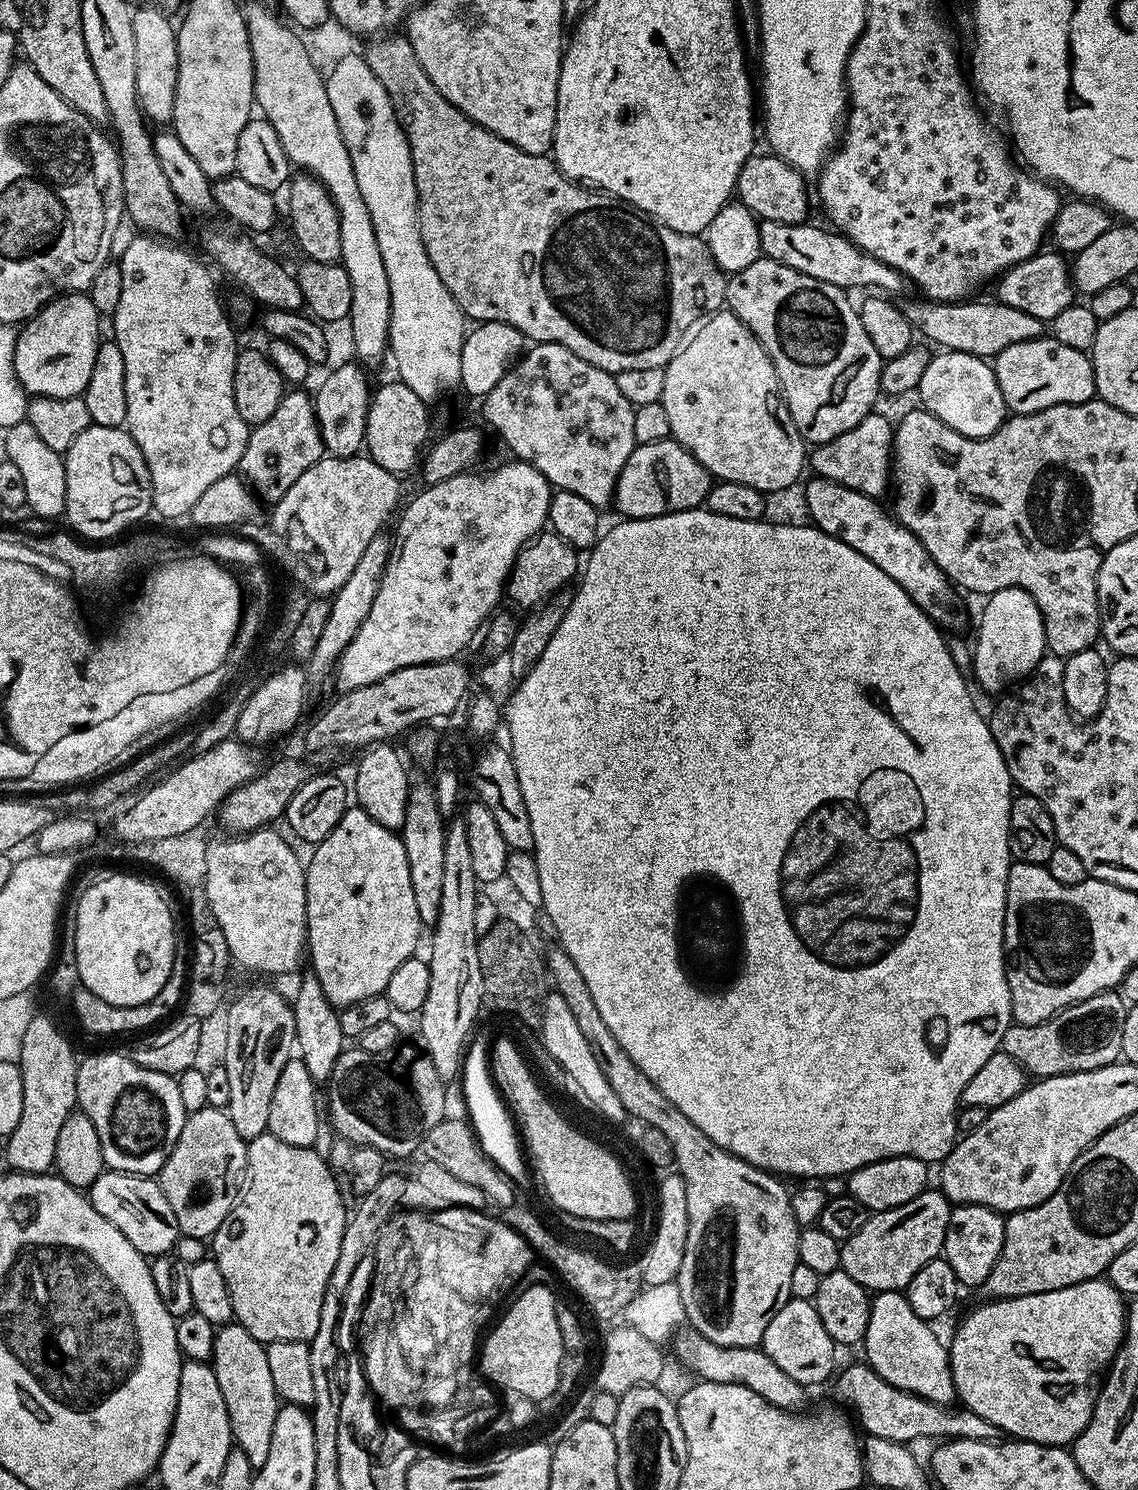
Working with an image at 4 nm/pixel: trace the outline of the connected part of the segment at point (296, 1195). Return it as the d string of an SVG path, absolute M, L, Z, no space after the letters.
M267 1131L258 1138L247 1141L248 1166L246 1179L242 1184L242 1191L236 1197L236 1205L226 1214L222 1226L210 1237L210 1256L216 1261L218 1270L222 1270L222 1278L226 1278L226 1290L230 1290L230 1306L235 1323L240 1324L258 1342L265 1346L274 1342L290 1342L291 1340L310 1341L318 1330L318 1318L322 1318L322 1298L326 1294L326 1286L330 1282L330 1274L334 1274L334 1262L338 1262L338 1250L342 1250L342 1234L344 1233L344 1222L346 1219L346 1208L344 1212L344 1200L340 1197L340 1188L328 1169L328 1164L316 1153L315 1147L299 1148L282 1142Z

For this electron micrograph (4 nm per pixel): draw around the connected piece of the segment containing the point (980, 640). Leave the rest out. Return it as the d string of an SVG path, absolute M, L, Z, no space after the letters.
M1003 588L987 597L984 609L980 612L980 629L976 632L976 649L972 652L972 672L976 680L988 692L1003 693L1020 683L1024 677L1031 674L1034 666L1045 656L1048 643L1044 619L1038 610L1038 602L1026 590L1021 588Z

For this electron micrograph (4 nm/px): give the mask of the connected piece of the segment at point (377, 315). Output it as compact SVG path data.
M245 3L243 10L254 62L255 103L259 111L260 108L264 111L261 112L263 119L274 126L274 134L278 134L278 142L282 142L282 150L286 150L289 165L296 167L297 164L300 167L297 169L319 180L338 210L338 230L342 234L339 263L350 278L350 290L354 294L350 325L352 344L356 347L355 359L364 366L376 364L383 356L385 359L389 351L390 278L386 278L386 265L378 250L378 237L374 235L374 222L370 222L366 198L362 198L358 178L354 178L350 150L346 150L342 130L338 130L338 118L334 118L334 106L330 106L325 77L314 70L295 27L289 26L279 15L276 17L264 4Z

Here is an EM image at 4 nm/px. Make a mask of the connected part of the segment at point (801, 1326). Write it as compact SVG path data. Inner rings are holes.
M788 1300L786 1306L782 1306L782 1310L778 1310L778 1314L774 1314L774 1319L770 1321L770 1326L766 1326L762 1347L766 1355L784 1373L790 1374L790 1378L794 1378L794 1382L805 1386L820 1384L823 1380L828 1379L828 1381L831 1381L837 1371L836 1351L838 1351L838 1345L835 1340L830 1338L830 1334L826 1334L826 1326L822 1326L822 1318L818 1318L818 1310L811 1300Z

